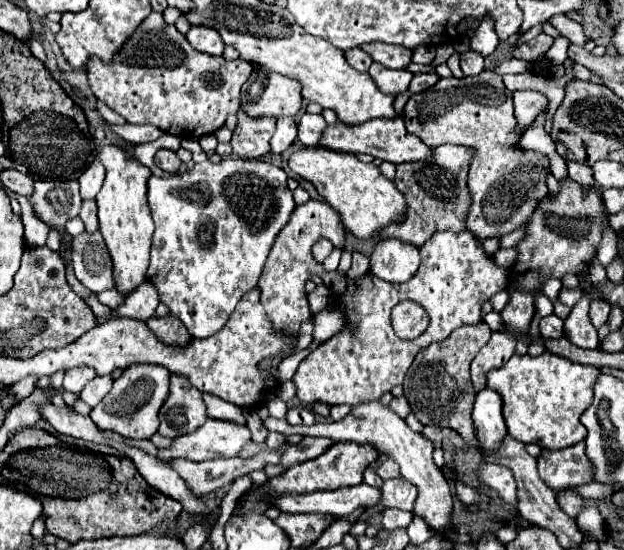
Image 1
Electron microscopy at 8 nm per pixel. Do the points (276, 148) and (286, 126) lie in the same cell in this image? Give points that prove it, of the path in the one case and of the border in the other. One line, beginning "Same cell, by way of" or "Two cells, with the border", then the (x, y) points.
Same cell, by way of (277, 137)

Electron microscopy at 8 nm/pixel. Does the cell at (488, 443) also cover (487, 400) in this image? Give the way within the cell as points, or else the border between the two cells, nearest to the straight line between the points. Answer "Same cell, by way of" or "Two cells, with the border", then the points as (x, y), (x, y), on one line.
Same cell, by way of (486, 420)

